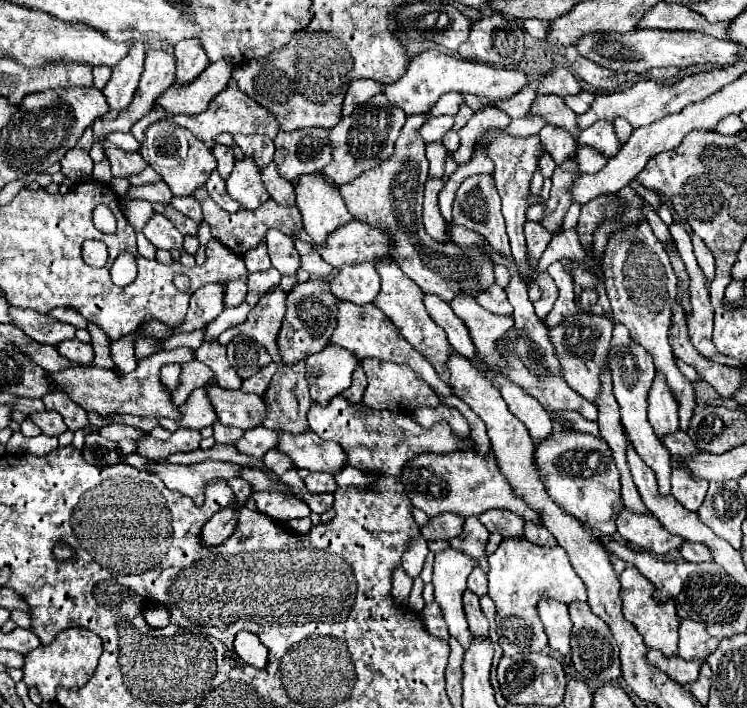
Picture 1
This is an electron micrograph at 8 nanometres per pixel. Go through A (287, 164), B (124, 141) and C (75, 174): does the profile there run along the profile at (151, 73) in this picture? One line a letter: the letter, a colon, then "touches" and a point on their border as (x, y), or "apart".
A: apart
B: touches (117, 131)
C: touches (93, 133)

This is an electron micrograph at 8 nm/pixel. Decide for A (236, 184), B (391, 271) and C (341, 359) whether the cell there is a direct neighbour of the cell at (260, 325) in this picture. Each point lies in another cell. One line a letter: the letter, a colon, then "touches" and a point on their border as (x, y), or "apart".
A: apart
B: apart
C: apart

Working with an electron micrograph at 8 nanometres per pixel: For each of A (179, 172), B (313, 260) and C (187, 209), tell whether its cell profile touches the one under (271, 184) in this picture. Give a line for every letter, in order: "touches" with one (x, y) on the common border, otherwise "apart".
A: apart
B: apart
C: apart

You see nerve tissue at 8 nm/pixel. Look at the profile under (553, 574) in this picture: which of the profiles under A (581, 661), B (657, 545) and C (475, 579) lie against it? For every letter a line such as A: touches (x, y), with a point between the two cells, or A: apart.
A: touches (577, 601)
B: apart
C: touches (487, 581)

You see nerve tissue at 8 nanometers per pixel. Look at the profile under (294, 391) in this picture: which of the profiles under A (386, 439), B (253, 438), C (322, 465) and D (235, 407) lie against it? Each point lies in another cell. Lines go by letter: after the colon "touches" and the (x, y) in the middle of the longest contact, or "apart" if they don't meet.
A: touches (307, 419)
B: touches (270, 428)
C: touches (292, 433)
D: touches (267, 410)

